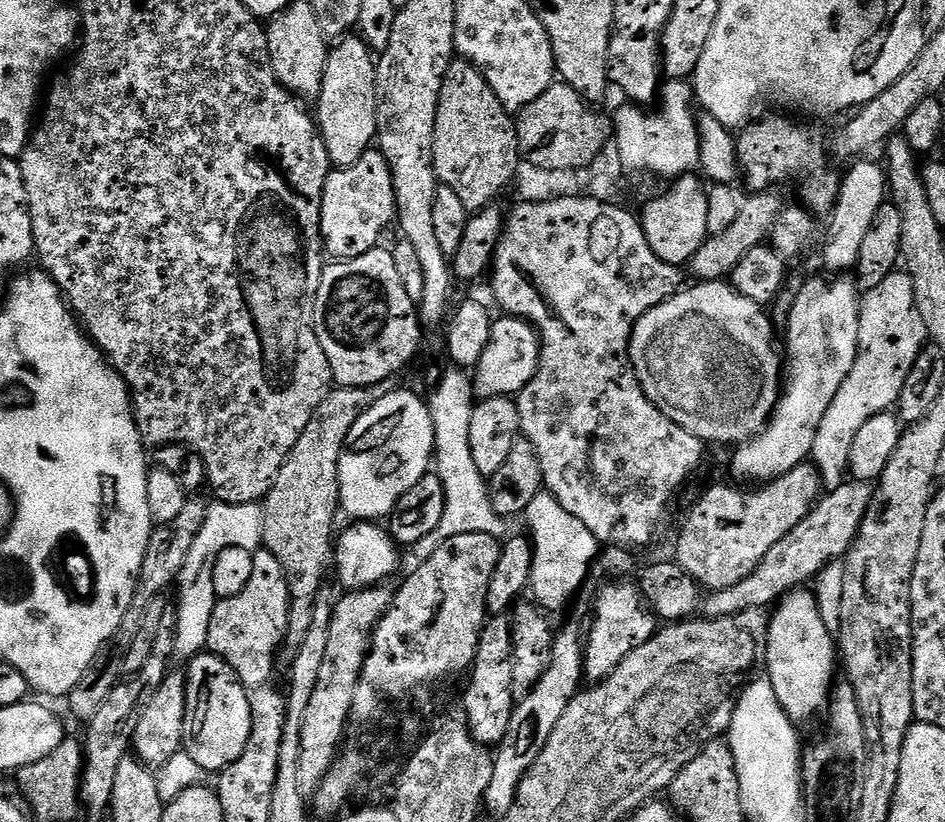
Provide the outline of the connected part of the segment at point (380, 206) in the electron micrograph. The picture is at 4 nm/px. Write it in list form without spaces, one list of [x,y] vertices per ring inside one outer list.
[[[369,150],[354,162],[354,166],[329,171],[326,186],[322,194],[322,214],[320,215],[320,233],[324,239],[324,251],[333,261],[353,260],[366,254],[381,243],[384,231],[393,227],[396,220],[396,195],[392,171],[386,158],[379,150]]]

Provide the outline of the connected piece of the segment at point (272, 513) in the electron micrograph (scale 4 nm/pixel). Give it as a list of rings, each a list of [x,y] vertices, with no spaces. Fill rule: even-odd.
[[[391,379],[365,388],[333,387],[310,418],[310,426],[306,426],[306,430],[298,438],[294,450],[290,450],[274,486],[262,501],[262,544],[270,550],[270,554],[274,554],[274,558],[278,558],[278,562],[282,562],[290,590],[288,633],[284,635],[282,645],[285,661],[290,662],[296,657],[298,646],[302,646],[302,641],[310,631],[310,622],[314,622],[316,596],[325,587],[324,575],[327,572],[329,575],[330,565],[334,560],[336,512],[341,511],[340,455],[344,453],[354,422],[358,422],[360,415],[374,406],[374,402],[397,391],[396,383],[395,379]]]

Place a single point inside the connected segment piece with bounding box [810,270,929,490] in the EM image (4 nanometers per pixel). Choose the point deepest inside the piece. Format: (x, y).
(892, 331)

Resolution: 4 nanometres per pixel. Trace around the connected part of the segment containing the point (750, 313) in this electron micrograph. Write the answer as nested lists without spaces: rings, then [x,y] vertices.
[[[706,280],[693,283],[693,285],[693,288],[691,286],[685,287],[668,300],[664,300],[658,306],[651,308],[636,323],[628,347],[628,353],[632,359],[632,369],[636,372],[642,390],[656,405],[656,409],[666,418],[673,420],[678,426],[685,428],[690,434],[694,434],[698,439],[707,442],[709,445],[732,444],[731,446],[739,446],[746,444],[767,428],[768,421],[772,418],[772,411],[776,409],[782,391],[782,348],[781,345],[780,348],[776,345],[776,336],[772,333],[773,317],[771,315],[768,317],[764,313],[767,312],[765,305],[750,302],[750,298],[738,294],[731,283],[723,280]]]

